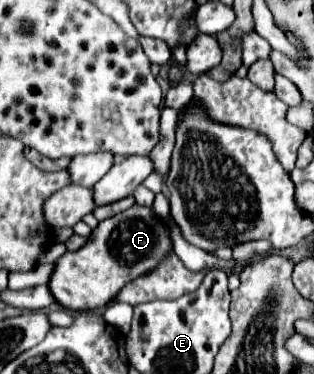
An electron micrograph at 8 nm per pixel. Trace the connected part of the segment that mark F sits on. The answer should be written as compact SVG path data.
M134 205L124 213L100 221L84 247L64 253L54 263L54 271L48 281L50 293L56 303L72 311L106 307L112 297L126 285L126 281L152 271L164 259L170 247L172 241L168 227L158 217L154 217L150 207Z

